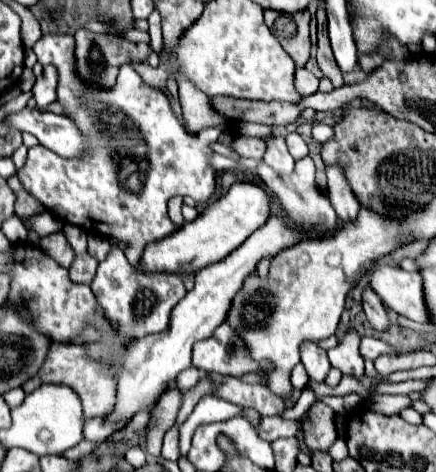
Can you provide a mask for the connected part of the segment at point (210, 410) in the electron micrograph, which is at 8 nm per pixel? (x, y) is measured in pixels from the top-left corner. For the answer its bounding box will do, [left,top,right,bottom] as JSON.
[179,396,241,455]

